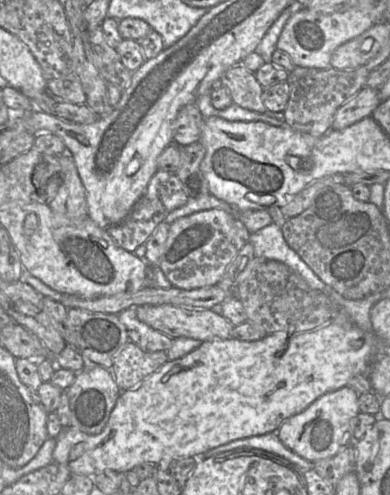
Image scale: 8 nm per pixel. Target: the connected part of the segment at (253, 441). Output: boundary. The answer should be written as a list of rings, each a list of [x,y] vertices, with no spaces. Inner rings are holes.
[[[270,432],[263,435],[251,436],[248,438],[231,441],[202,453],[198,459],[203,459],[216,453],[220,454],[238,449],[260,449],[265,452],[275,454],[297,466],[301,471],[308,471],[314,467],[314,463],[312,461],[301,457],[286,447],[280,441],[276,432]]]

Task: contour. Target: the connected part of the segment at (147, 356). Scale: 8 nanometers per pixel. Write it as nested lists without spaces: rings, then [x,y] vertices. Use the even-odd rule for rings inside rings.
[[[128,341],[115,355],[110,370],[122,392],[138,386],[167,361],[166,351],[146,352]]]

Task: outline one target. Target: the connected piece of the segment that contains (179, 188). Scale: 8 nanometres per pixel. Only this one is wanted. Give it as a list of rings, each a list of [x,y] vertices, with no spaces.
[[[158,170],[150,179],[145,196],[159,201],[167,213],[185,205],[188,196],[179,178],[171,172]]]

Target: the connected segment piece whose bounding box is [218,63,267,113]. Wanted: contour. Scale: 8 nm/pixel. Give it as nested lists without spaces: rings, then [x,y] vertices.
[[[241,63],[226,70],[218,82],[228,89],[234,104],[259,113],[267,111],[262,100],[264,87],[258,82],[255,73]]]

